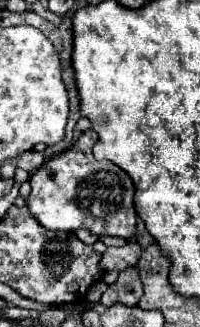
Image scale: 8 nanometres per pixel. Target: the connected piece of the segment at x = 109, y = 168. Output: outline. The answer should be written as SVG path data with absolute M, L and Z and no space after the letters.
M86 130L74 146L52 160L46 160L42 168L32 172L32 194L26 200L26 206L48 230L74 232L78 228L86 228L98 236L120 236L128 240L136 234L138 220L134 208L134 182L116 164L94 160L92 148L96 140L98 134L94 130Z

